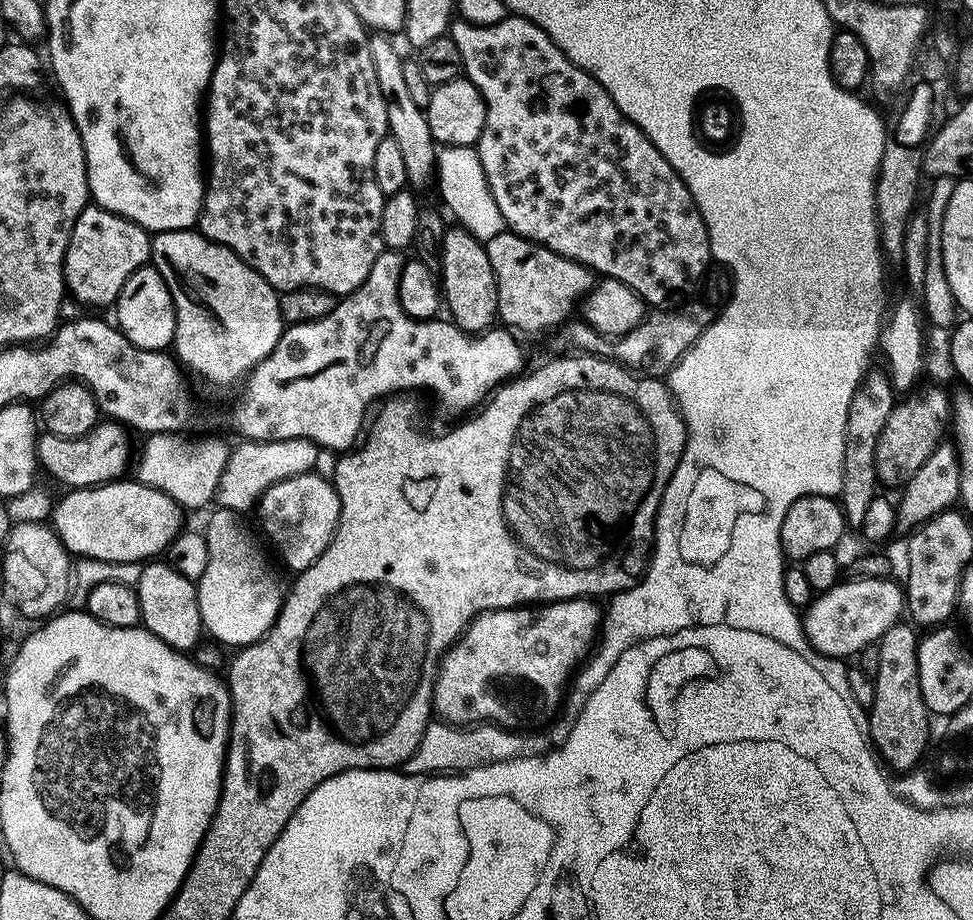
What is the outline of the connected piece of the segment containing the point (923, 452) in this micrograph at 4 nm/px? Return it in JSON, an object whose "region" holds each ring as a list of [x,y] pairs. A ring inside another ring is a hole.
{"region":[[[928,388],[920,396],[897,403],[880,434],[877,458],[878,481],[883,486],[905,487],[911,483],[918,470],[934,455],[945,439],[946,428],[952,417],[952,398],[940,388]]]}

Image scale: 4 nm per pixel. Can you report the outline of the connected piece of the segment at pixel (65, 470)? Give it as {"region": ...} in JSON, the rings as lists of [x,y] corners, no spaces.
{"region":[[[101,422],[96,425],[89,436],[83,436],[77,440],[67,440],[61,436],[44,434],[38,440],[38,464],[44,468],[60,484],[65,484],[65,489],[79,490],[82,488],[101,488],[104,484],[115,484],[123,481],[128,472],[128,463],[132,460],[132,448],[128,445],[129,433],[125,425],[117,422]]]}

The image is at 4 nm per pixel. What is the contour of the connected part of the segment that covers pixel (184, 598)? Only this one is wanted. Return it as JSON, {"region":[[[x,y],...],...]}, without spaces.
{"region":[[[152,562],[144,566],[142,578],[136,589],[139,594],[139,604],[142,606],[143,627],[176,651],[185,654],[194,651],[192,649],[197,646],[201,636],[202,638],[204,636],[197,585],[184,575],[178,574],[171,564]]]}

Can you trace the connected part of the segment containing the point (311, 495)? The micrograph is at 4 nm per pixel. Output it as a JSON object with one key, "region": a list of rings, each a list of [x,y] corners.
{"region":[[[310,471],[266,490],[258,503],[259,512],[261,530],[284,559],[285,566],[292,574],[299,574],[310,570],[334,542],[342,518],[342,502],[331,479]]]}

